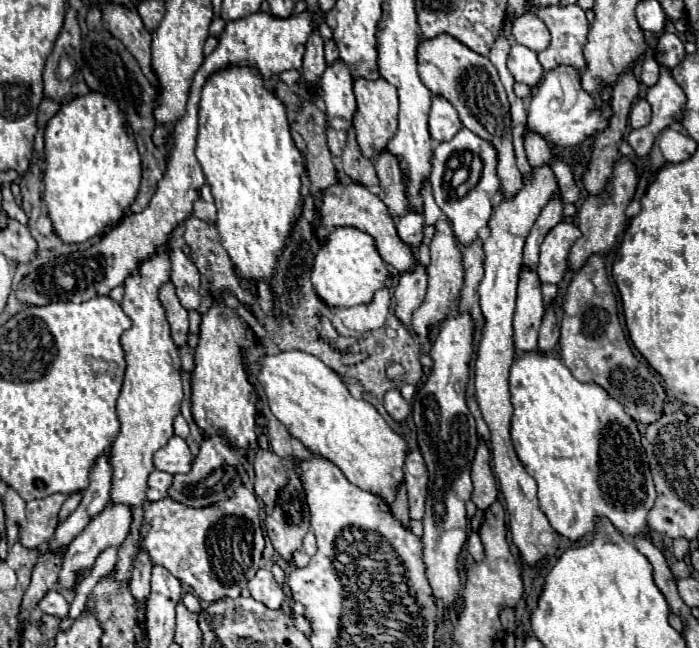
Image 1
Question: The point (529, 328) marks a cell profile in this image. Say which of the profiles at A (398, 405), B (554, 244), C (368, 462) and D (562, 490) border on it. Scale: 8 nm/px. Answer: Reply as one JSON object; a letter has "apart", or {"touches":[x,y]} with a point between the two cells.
{"A":"apart","B":{"touches":[538,277]},"C":"apart","D":{"touches":[526,351]}}

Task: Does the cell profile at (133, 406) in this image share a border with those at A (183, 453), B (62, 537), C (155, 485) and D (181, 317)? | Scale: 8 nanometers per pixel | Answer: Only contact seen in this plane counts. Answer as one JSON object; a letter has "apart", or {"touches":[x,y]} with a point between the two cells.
{"A":{"touches":[158,449]},"B":{"touches":[112,474]},"C":{"touches":[146,485]},"D":{"touches":[166,315]}}

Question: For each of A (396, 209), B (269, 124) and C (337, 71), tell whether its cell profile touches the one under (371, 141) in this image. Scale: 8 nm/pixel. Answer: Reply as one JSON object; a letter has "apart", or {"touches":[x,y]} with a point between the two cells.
{"A":{"touches":[380,153]},"B":"apart","C":{"touches":[355,101]}}

